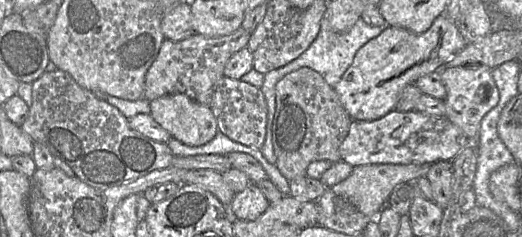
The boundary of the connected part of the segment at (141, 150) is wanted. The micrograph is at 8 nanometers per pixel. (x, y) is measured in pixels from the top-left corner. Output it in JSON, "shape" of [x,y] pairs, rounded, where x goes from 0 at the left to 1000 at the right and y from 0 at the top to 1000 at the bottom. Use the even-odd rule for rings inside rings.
{"shape":[[[119,295],[86,300],[59,354],[61,443],[50,511],[36,536],[65,603],[84,612],[102,662],[125,684],[149,755],[178,793],[203,797],[228,785],[293,717],[324,705],[356,717],[402,713],[423,730],[444,705],[435,654],[339,658],[331,650],[320,603],[297,595],[251,544],[245,502],[224,456],[190,418],[178,388],[153,367],[130,308]]]}

